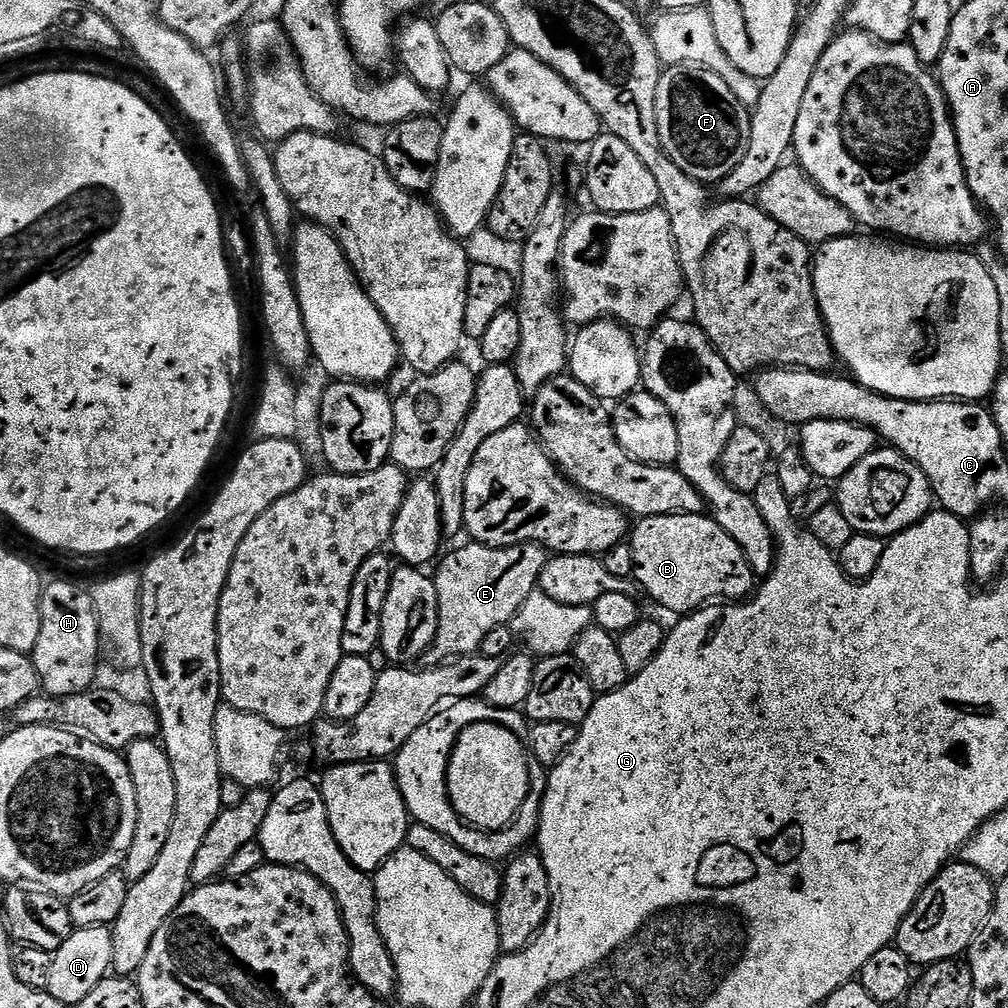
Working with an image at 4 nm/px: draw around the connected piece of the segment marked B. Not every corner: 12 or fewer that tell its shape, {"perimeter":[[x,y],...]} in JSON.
{"perimeter":[[711,515],[645,516],[635,583],[676,614],[744,598],[754,573]]}

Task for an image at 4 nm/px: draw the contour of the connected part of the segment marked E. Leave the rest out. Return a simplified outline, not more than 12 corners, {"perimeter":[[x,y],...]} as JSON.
{"perimeter":[[467,543],[435,565],[432,662],[511,625],[550,558]]}

